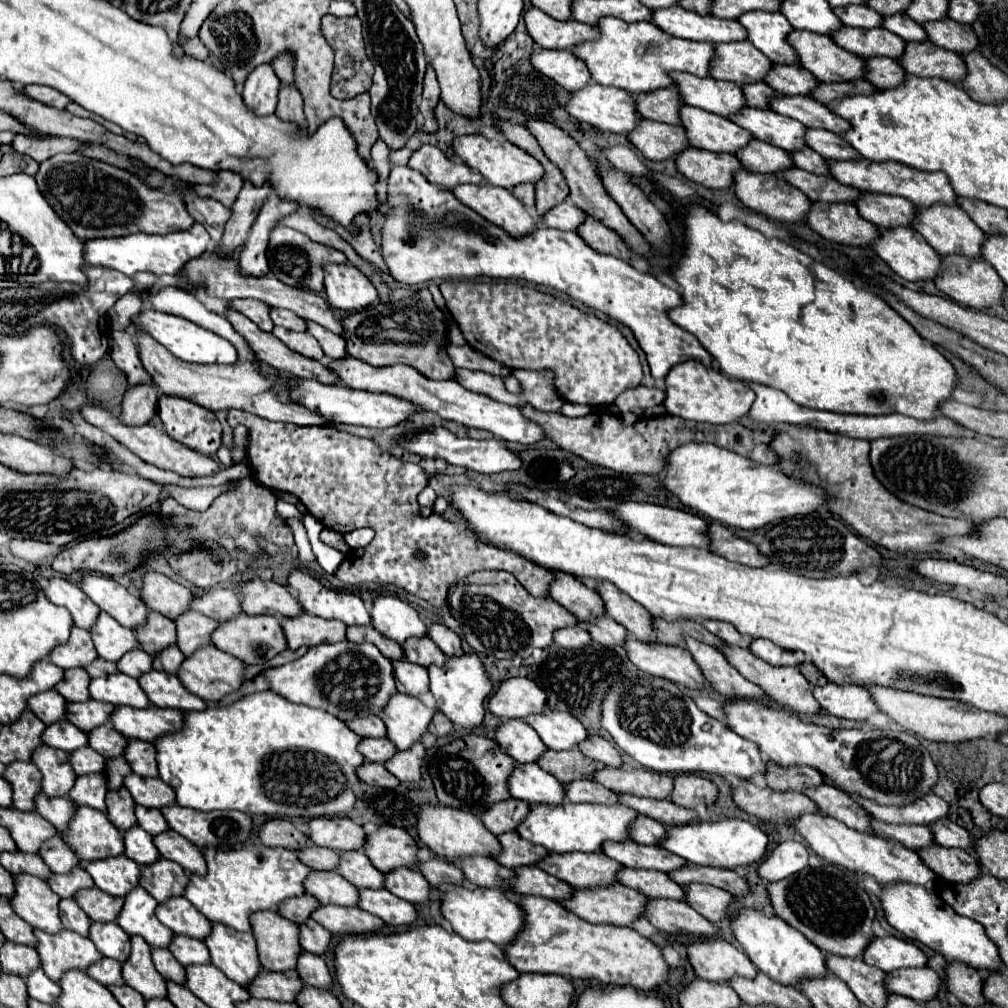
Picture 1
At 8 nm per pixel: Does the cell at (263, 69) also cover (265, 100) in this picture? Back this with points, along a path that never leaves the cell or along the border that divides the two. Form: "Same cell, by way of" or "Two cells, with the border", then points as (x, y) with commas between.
Same cell, by way of (262, 98)

